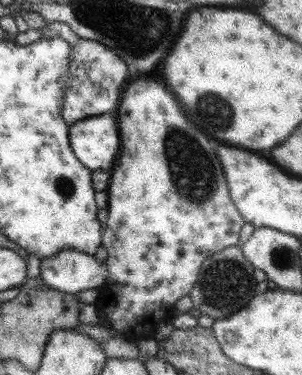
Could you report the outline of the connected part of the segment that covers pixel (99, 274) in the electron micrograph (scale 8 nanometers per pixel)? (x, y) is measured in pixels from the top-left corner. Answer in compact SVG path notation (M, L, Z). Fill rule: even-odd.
M61 249L40 260L41 280L52 289L77 294L89 288L101 289L108 274L106 264L75 249Z

